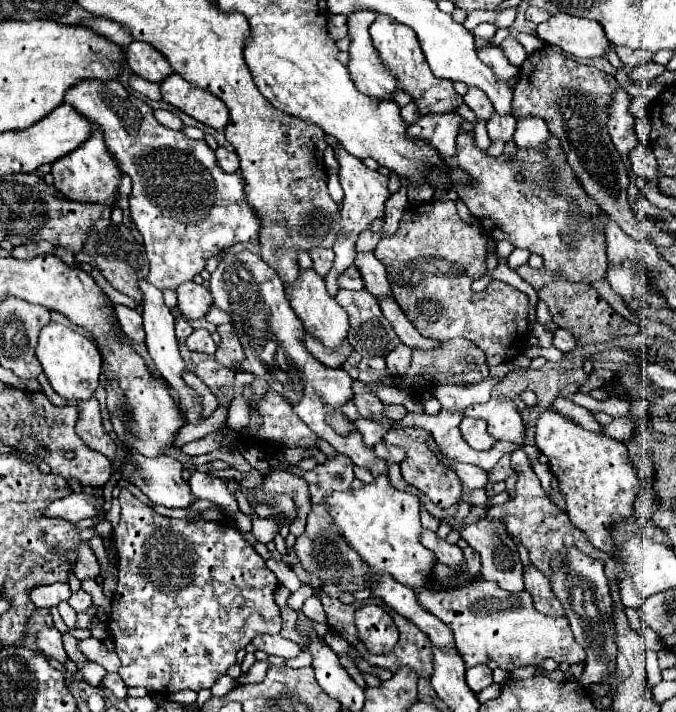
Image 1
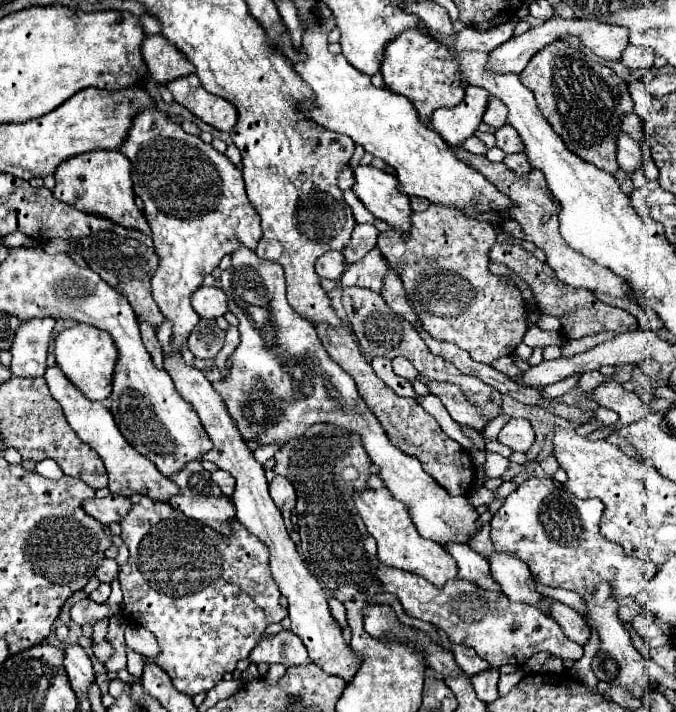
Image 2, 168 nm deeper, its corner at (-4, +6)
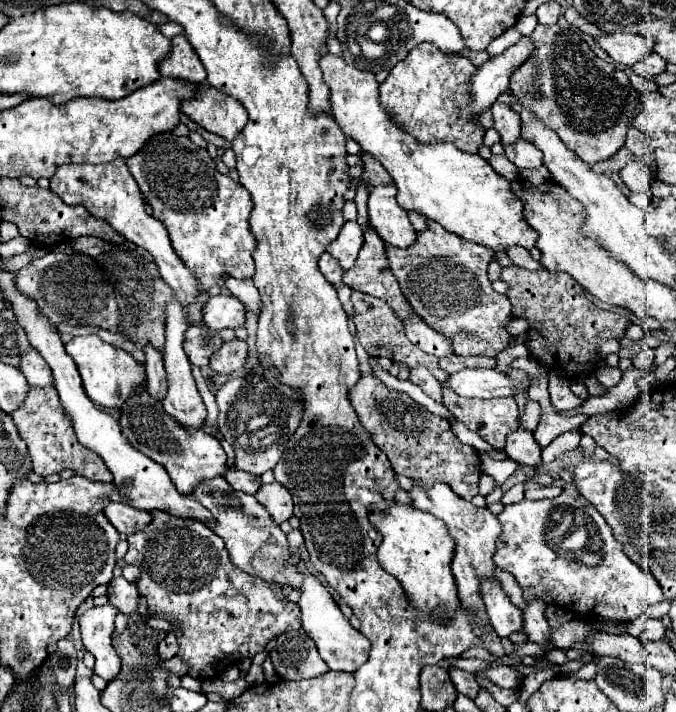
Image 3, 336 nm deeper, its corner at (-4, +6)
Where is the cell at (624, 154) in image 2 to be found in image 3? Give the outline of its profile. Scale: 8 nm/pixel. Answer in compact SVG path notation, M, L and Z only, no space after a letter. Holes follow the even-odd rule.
M626 165L620 171L620 177L624 181L624 185L630 191L638 191L638 193L646 193L650 195L650 183L652 183L652 173L646 165Z

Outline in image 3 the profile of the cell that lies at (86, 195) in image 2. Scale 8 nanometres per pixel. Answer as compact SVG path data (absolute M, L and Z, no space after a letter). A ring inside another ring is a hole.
M120 157L104 165L90 165L90 163L62 165L50 177L50 191L56 193L68 205L88 207L88 211L94 217L104 219L128 241L146 249L154 257L162 279L174 289L176 297L186 305L188 319L192 319L192 325L204 325L204 319L200 319L200 315L202 315L204 301L208 301L208 293L200 291L200 283L196 283L196 275L192 275L192 271L188 271L188 267L184 267L182 259L176 255L164 223L160 223L158 219L146 213L144 197L138 189L138 183L134 181L134 177L126 167L126 159Z

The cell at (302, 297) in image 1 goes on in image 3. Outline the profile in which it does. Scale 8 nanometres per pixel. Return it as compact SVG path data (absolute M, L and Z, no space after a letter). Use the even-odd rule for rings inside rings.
M362 375L362 379L350 389L350 401L360 423L370 431L374 443L388 455L398 475L410 477L424 489L434 483L446 483L466 501L478 495L478 479L482 475L478 451L460 443L446 419L430 413L406 393L388 391L388 387L374 375Z

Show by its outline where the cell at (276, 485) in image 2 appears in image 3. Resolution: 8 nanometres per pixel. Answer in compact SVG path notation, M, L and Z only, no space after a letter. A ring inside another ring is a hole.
M274 481L270 485L262 485L260 491L256 493L256 499L270 511L270 515L276 523L288 521L292 517L292 507L294 507L292 495L280 483Z

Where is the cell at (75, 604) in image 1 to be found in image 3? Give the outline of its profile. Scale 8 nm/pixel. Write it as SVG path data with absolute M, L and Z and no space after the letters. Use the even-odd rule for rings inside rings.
M104 605L104 607L92 607L80 617L82 643L86 651L90 651L96 659L94 673L104 677L106 681L114 679L120 673L120 657L110 643L116 613L118 613L116 607Z

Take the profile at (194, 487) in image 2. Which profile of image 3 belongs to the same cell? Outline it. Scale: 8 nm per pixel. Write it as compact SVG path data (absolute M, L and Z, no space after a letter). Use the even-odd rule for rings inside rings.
M214 477L214 479L208 479L196 487L194 499L198 499L214 515L216 525L210 529L224 539L226 549L230 553L230 559L238 569L250 573L252 577L260 577L264 581L278 583L282 587L288 585L296 591L302 587L302 579L310 571L302 563L300 551L290 549L286 533L272 521L266 507L260 505L254 495L238 493L228 485L228 481L224 477ZM294 555L298 557L298 563L290 565L288 561Z

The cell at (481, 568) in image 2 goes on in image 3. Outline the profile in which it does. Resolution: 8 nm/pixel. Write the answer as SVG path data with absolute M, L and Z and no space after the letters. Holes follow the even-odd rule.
M482 581L482 599L486 603L488 619L500 637L510 637L512 633L522 629L522 611L510 603L498 581Z

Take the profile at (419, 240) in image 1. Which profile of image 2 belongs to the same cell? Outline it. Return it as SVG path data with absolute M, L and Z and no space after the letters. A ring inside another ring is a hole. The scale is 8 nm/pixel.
M430 205L422 213L412 213L412 227L408 233L386 231L378 235L378 249L382 251L388 265L400 275L408 301L418 313L422 327L436 339L452 341L460 349L468 351L474 361L490 365L492 361L512 355L516 345L522 343L522 337L528 329L528 315L520 291L502 281L498 275L492 275L488 269L488 249L496 239L496 229L490 223L482 223L466 217L462 211L444 205Z

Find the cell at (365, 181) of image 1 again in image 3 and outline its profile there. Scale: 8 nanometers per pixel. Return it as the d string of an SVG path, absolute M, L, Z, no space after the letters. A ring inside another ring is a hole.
M380 185L370 191L368 219L378 237L388 245L404 249L416 241L408 213L396 203L396 185Z

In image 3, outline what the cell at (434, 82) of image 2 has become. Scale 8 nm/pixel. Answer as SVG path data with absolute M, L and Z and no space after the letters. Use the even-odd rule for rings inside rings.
M432 43L416 45L380 85L380 103L396 125L412 133L418 143L454 143L464 153L478 153L484 127L479 116L460 116L460 106L470 97L470 80L476 67L462 55L442 53Z

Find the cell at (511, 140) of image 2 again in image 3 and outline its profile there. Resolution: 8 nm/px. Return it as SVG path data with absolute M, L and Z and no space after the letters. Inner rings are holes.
M520 139L514 145L506 145L506 157L518 167L518 169L536 169L542 165L542 155L540 149L536 149L532 143Z

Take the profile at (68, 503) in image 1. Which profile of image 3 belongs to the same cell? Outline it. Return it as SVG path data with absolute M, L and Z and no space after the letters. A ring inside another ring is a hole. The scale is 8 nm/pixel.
M110 503L104 509L108 521L124 535L130 535L132 531L140 531L140 527L146 527L152 521L150 513L144 513L140 509L134 509L126 503Z

